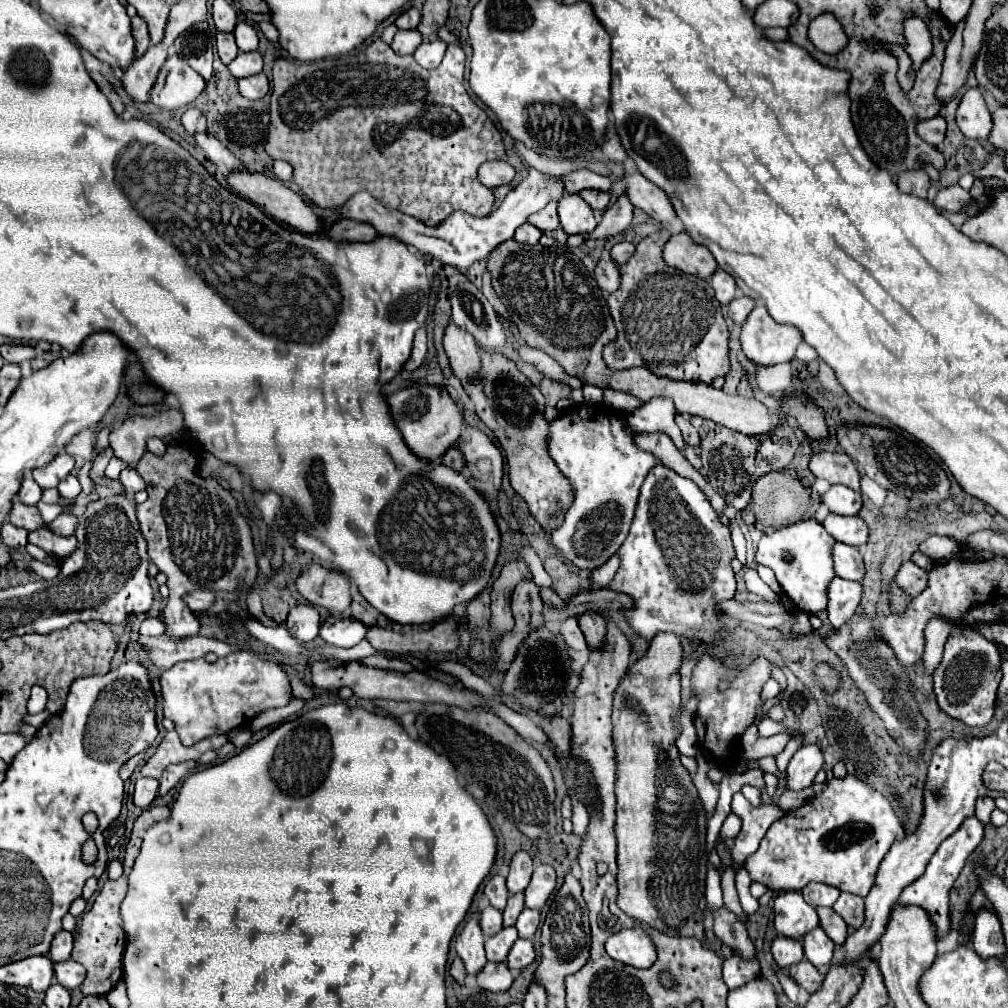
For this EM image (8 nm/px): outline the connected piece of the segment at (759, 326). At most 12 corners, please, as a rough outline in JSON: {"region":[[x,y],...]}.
{"region":[[757,304],[741,348],[759,366],[791,362],[803,336]]}

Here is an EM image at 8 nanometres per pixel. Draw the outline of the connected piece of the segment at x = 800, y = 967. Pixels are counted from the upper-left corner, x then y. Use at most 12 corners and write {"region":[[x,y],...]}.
{"region":[[809,960],[789,968],[789,974],[811,994],[825,978]]}

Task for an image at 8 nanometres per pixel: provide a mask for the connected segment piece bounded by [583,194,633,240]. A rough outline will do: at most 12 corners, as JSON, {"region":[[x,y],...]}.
{"region":[[625,194],[603,212],[589,238],[613,238],[629,228],[633,204]]}

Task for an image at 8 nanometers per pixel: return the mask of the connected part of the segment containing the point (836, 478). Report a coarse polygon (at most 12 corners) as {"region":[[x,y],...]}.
{"region":[[819,452],[809,462],[817,478],[859,490],[859,470],[847,454]]}

